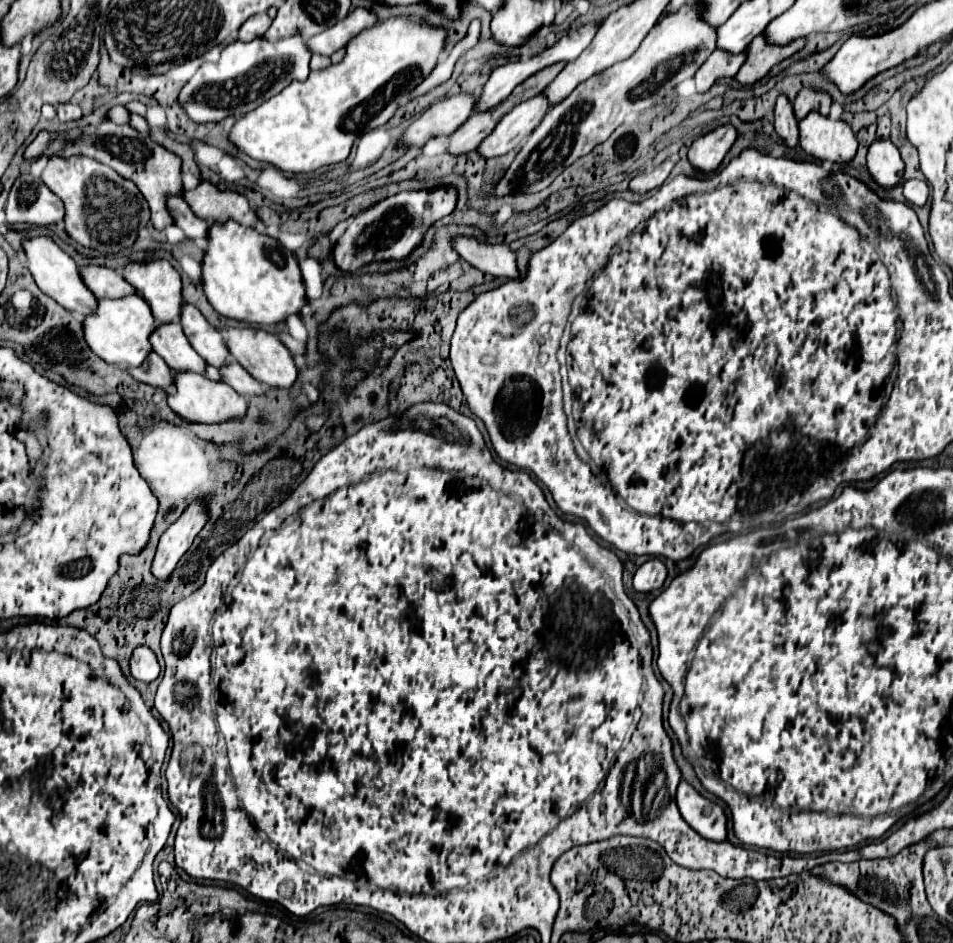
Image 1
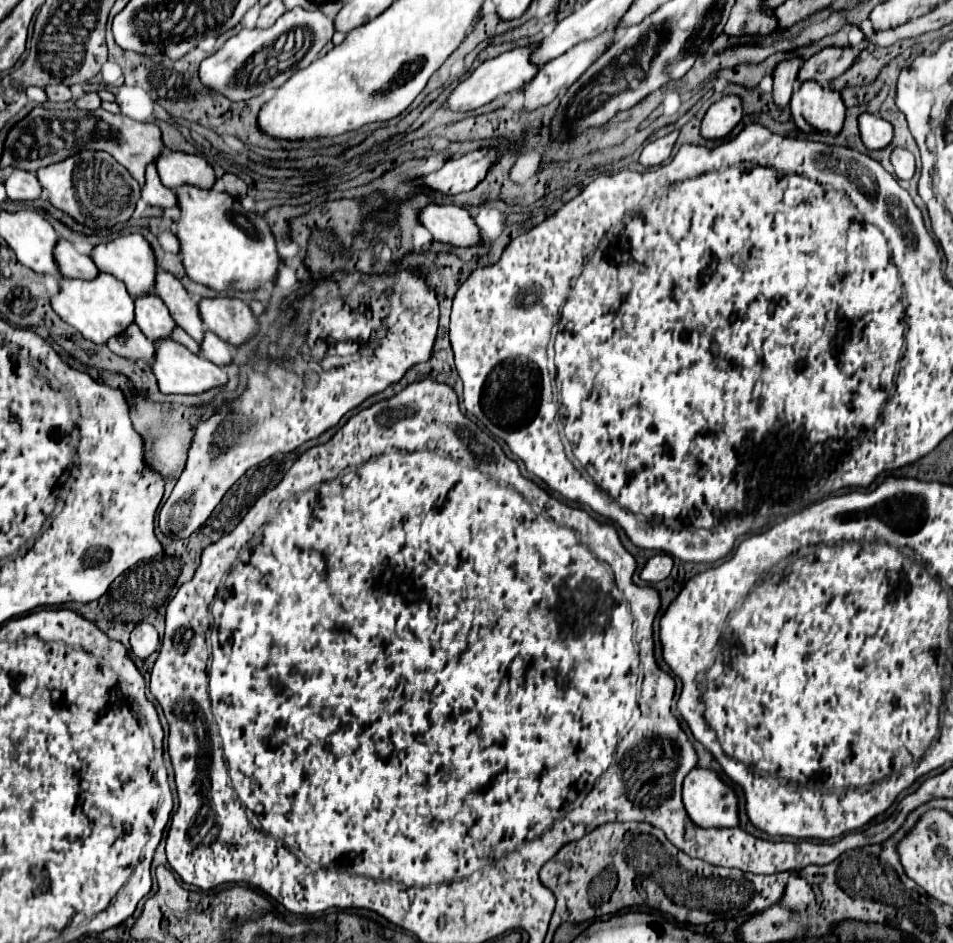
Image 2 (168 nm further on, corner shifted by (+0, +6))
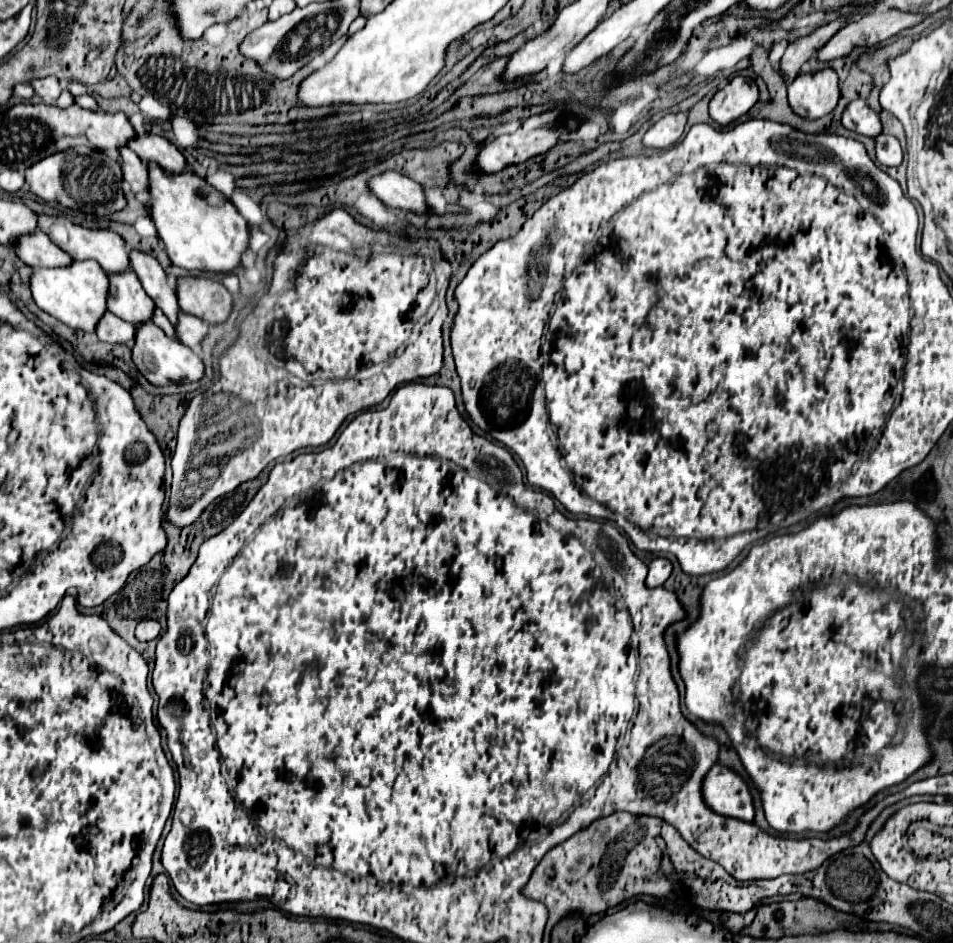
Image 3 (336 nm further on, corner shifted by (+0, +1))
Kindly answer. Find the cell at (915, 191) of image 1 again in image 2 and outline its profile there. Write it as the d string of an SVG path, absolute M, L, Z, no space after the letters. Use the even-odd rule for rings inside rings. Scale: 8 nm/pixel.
M894 149L892 157L890 157L892 165L894 165L894 173L898 179L912 179L916 173L916 163L914 163L914 155L906 149Z

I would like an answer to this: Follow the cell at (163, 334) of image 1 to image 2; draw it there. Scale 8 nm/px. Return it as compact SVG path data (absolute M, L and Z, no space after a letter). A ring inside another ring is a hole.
M158 295L136 297L134 301L136 301L136 325L152 343L172 337L176 325L164 301Z

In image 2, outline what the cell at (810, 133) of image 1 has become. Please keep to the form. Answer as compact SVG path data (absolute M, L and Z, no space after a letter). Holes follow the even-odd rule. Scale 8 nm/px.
M816 81L802 83L792 95L792 121L802 133L830 133L840 135L846 119L846 107L840 93L830 87L816 85Z

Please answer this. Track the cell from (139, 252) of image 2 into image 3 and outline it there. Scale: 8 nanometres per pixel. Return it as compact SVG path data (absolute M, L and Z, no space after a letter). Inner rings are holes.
M38 214L38 230L46 232L50 240L60 246L64 252L68 252L72 258L94 258L104 272L114 272L114 270L126 270L128 268L128 248L124 246L124 240L120 234L106 230L106 228L84 228L80 224L70 222L64 216L48 216L48 214Z

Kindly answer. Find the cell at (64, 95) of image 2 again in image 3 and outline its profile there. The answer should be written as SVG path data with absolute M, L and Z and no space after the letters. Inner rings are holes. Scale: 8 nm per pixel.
M46 76L46 78L40 78L40 80L30 80L30 86L34 88L34 92L36 92L46 104L54 104L56 98L60 96L60 92L62 92L56 76Z

